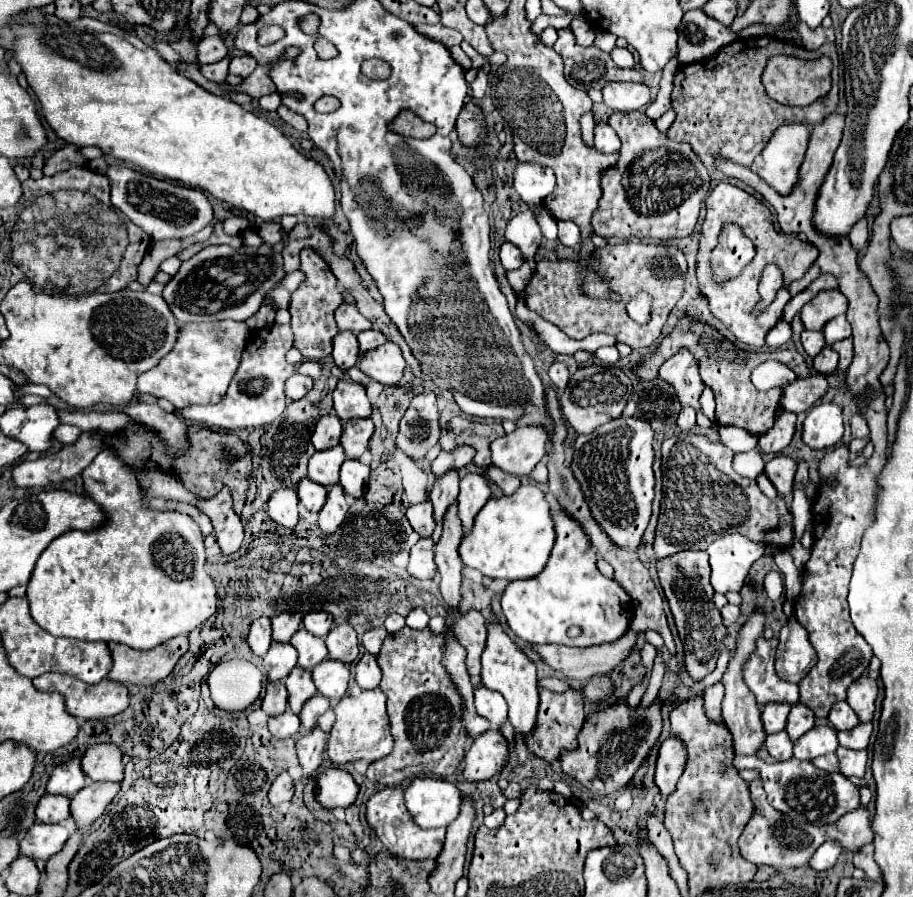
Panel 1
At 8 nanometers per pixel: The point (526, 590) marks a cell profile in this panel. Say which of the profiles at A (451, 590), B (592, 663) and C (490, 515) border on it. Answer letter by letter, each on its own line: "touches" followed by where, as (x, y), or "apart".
A: apart
B: touches (579, 647)
C: touches (548, 556)

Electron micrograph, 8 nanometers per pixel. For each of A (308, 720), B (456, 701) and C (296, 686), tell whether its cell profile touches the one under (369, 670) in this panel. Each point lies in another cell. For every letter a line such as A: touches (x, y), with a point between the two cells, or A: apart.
A: apart
B: touches (380, 669)
C: apart

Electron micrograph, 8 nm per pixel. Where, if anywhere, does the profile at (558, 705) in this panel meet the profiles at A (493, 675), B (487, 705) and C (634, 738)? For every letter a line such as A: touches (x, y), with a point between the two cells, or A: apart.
A: touches (536, 712)
B: apart
C: touches (575, 740)

